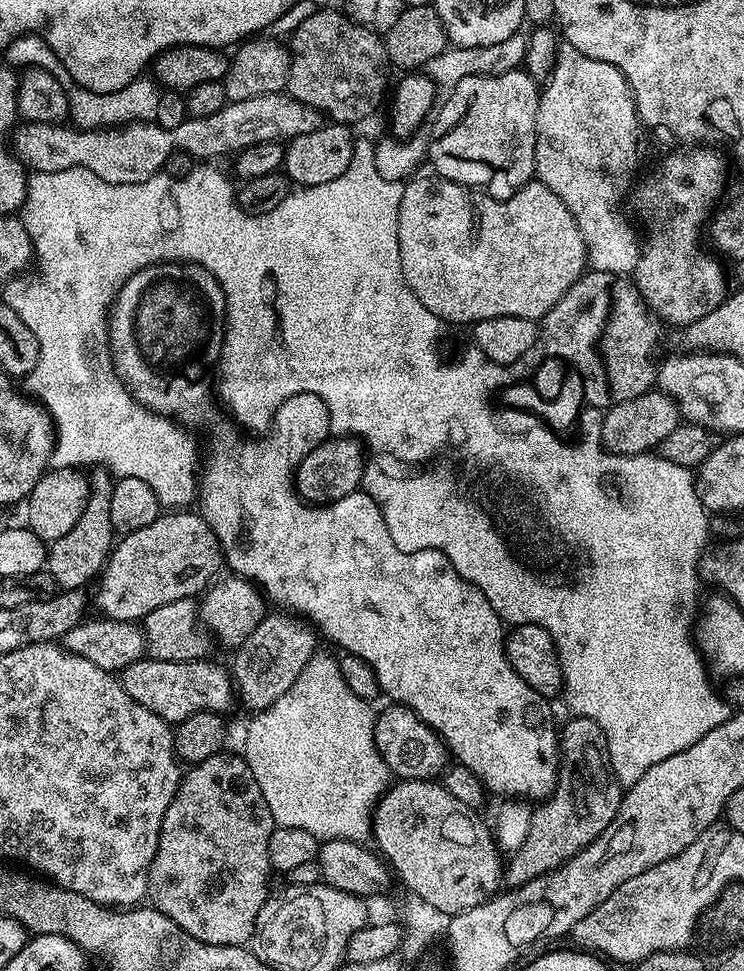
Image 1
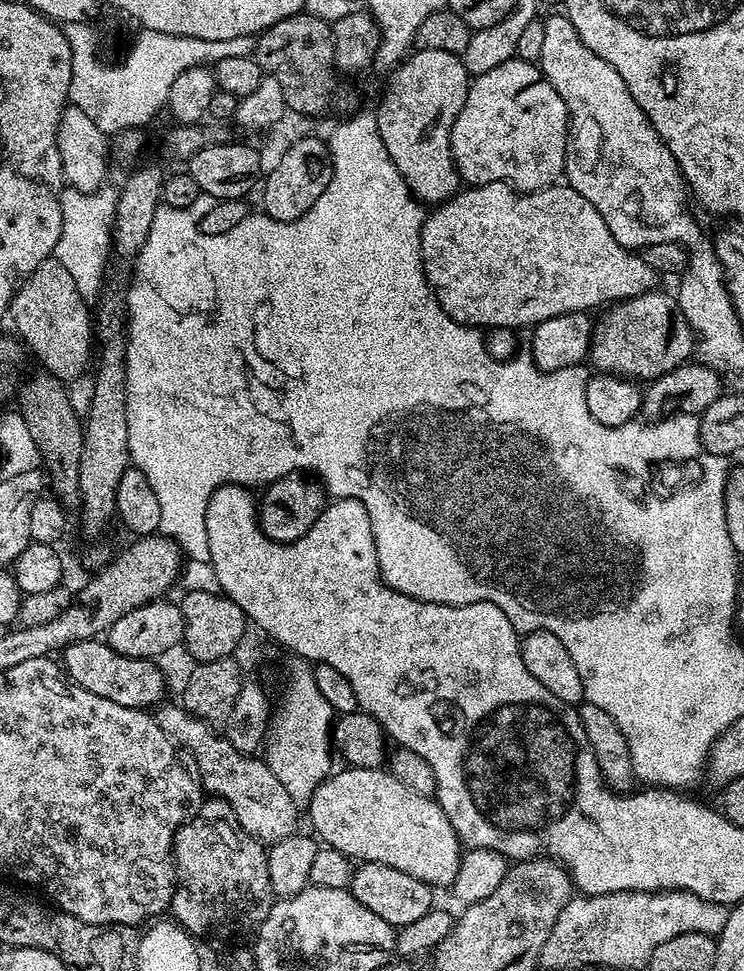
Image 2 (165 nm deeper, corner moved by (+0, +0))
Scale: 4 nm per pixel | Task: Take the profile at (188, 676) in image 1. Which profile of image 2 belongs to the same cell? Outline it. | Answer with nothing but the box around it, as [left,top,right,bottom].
[62,638,165,710]

